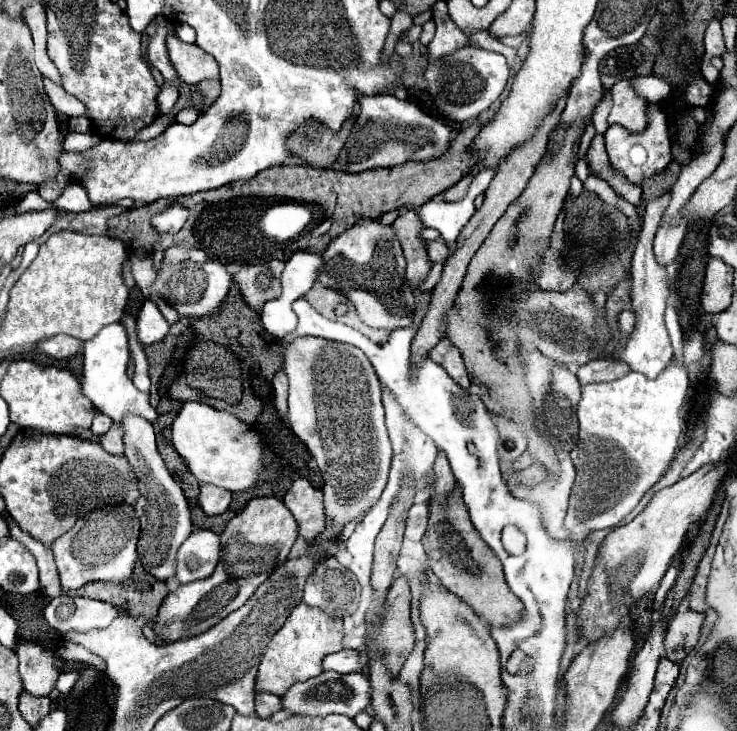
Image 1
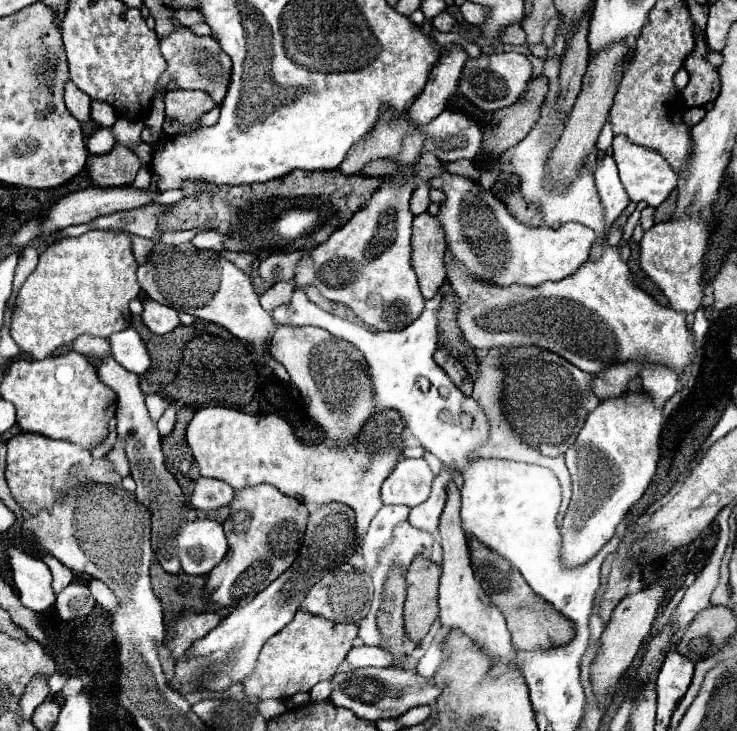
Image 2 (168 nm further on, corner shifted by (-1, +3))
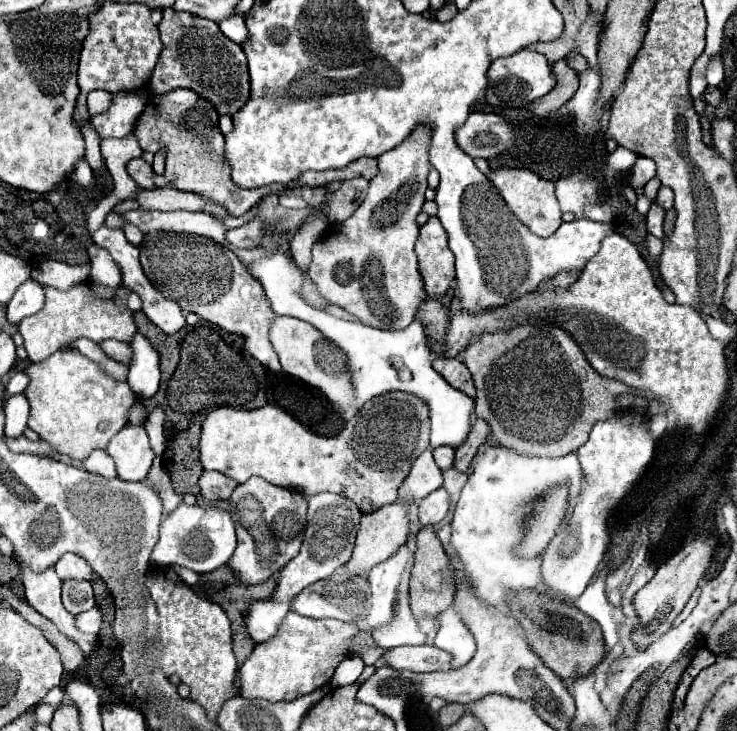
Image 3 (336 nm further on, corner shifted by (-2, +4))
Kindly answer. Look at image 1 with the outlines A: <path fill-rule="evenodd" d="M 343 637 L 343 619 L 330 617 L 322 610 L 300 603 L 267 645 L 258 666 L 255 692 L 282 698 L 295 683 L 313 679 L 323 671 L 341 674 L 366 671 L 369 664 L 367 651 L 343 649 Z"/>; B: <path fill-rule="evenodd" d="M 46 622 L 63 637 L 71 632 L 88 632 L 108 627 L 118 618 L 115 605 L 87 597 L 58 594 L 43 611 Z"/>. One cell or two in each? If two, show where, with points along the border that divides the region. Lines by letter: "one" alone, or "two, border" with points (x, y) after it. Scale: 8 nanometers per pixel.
A: two, border (342, 649), (328, 654), (322, 660), (323, 670)
B: one

